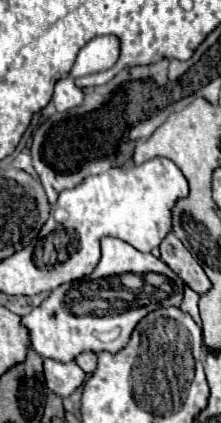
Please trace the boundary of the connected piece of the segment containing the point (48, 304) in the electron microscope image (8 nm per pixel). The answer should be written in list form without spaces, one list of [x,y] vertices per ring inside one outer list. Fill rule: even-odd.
[[[104,237],[100,245],[102,259],[94,273],[84,279],[60,285],[32,313],[22,317],[22,325],[30,331],[32,349],[40,357],[56,359],[58,363],[70,363],[84,351],[116,353],[128,343],[130,333],[144,315],[158,307],[180,305],[184,283],[166,263],[156,259],[152,253],[140,253],[122,239]],[[128,273],[138,275],[142,285],[136,289],[122,285],[120,277]],[[148,275],[160,275],[164,281],[160,285],[152,285],[146,281]]]

